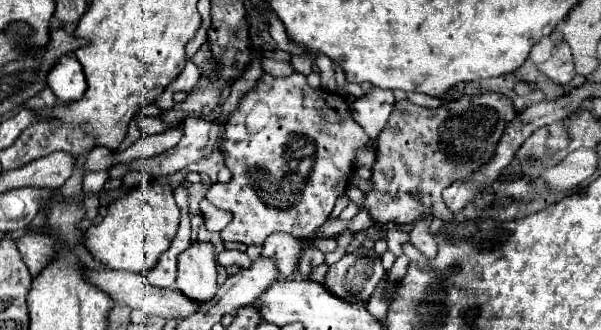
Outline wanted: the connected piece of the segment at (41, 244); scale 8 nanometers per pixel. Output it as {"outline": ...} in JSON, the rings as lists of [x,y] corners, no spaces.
{"outline":[[[28,232],[16,240],[16,246],[18,246],[18,252],[22,254],[24,264],[32,272],[32,276],[36,276],[54,258],[52,240],[46,234]]]}

